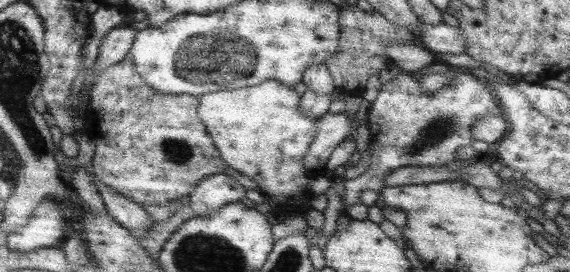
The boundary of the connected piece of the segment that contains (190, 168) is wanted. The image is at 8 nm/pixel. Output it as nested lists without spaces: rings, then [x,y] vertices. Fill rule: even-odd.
[[[127,54],[118,64],[110,65],[99,75],[96,75],[93,84],[91,84],[90,89],[88,90],[88,95],[88,111],[91,110],[95,113],[95,117],[97,117],[97,129],[99,131],[95,136],[96,150],[92,160],[93,165],[91,165],[90,170],[95,178],[99,178],[99,181],[103,182],[107,188],[115,190],[117,194],[123,195],[123,197],[137,203],[139,206],[144,204],[165,206],[171,202],[183,200],[185,197],[187,198],[191,193],[191,190],[203,179],[215,176],[216,174],[226,174],[228,177],[235,180],[235,182],[239,183],[246,191],[259,191],[257,184],[255,184],[253,180],[245,178],[245,176],[239,174],[239,172],[235,172],[235,170],[229,168],[229,166],[225,166],[223,159],[219,158],[219,152],[217,152],[214,141],[211,139],[210,133],[207,133],[205,124],[198,116],[199,97],[189,94],[162,94],[155,91],[147,82],[144,82],[144,79],[135,71],[135,66],[132,64],[132,59],[129,54]]]

